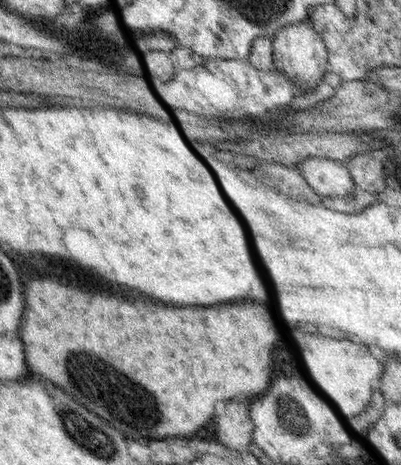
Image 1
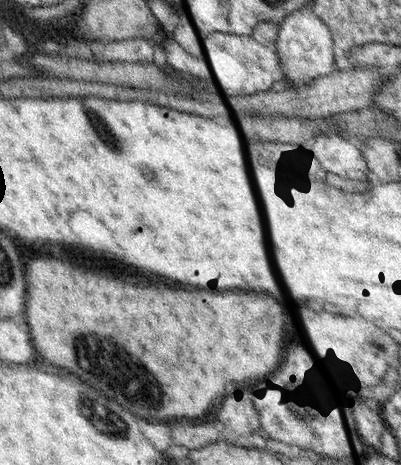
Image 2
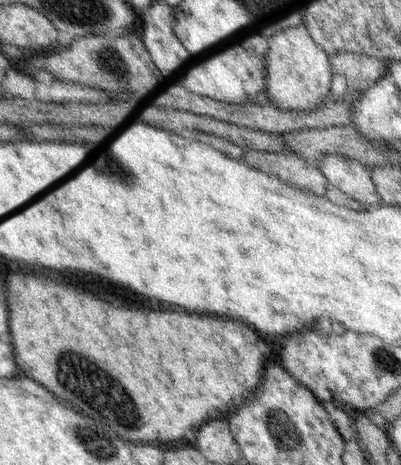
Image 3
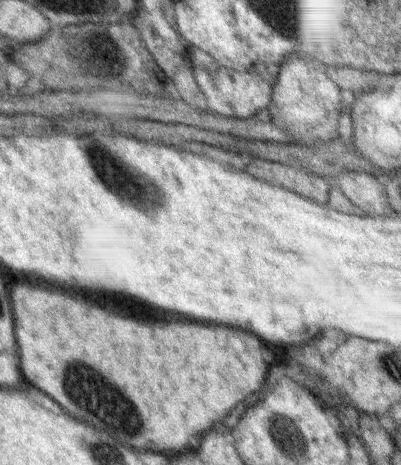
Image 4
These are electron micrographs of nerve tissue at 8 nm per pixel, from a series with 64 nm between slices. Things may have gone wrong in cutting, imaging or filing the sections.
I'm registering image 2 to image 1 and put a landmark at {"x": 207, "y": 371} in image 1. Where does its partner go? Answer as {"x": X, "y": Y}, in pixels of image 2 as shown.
{"x": 215, "y": 350}

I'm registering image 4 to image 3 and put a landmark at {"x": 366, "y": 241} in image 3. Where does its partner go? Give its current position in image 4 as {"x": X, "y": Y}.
{"x": 369, "y": 245}

